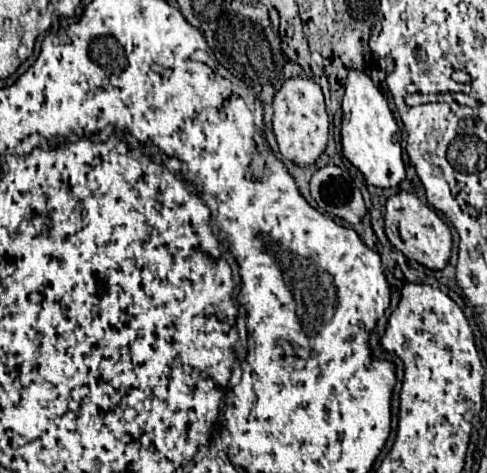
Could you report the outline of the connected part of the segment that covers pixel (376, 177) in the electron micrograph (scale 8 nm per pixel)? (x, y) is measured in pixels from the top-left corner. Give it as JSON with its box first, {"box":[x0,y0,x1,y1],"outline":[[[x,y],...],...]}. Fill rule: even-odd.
{"box":[342,69,406,187],"outline":[[[352,69],[342,99],[342,153],[374,187],[398,187],[406,177],[402,161],[402,145],[398,141],[398,125],[380,89],[362,71]]]}

